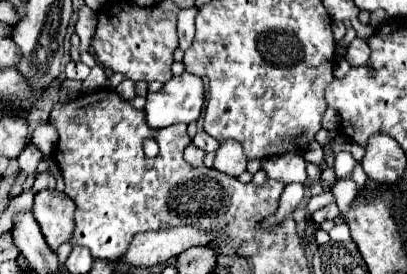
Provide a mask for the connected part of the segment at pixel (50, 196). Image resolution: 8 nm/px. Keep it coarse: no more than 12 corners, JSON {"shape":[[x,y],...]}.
{"shape":[[57,190],[35,194],[33,216],[51,250],[71,240],[73,210]]}

